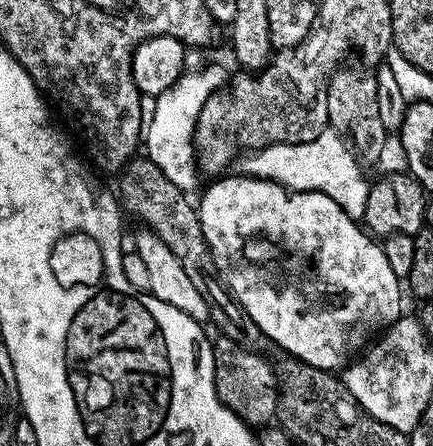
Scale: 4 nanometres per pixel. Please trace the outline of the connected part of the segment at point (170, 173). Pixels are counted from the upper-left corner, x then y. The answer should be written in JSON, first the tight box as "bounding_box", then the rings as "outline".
{"bounding_box":[145,63,229,193],"outline":[[[211,63],[200,71],[190,71],[180,75],[168,91],[155,96],[153,122],[145,133],[146,158],[152,159],[157,169],[161,169],[161,173],[165,173],[165,177],[177,185],[177,189],[188,193],[194,192],[201,178],[195,157],[195,123],[207,98],[226,88],[229,83],[229,74],[219,63]]]}

